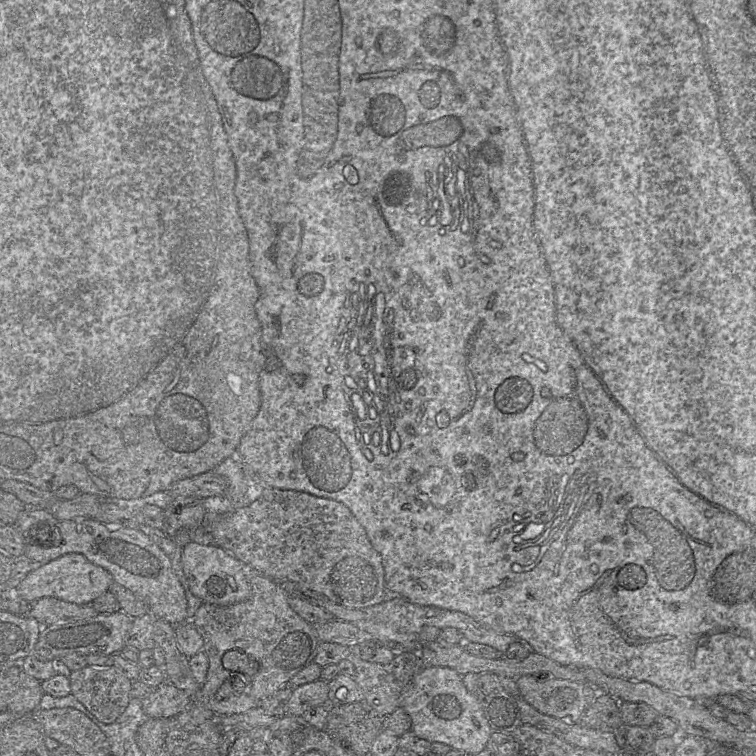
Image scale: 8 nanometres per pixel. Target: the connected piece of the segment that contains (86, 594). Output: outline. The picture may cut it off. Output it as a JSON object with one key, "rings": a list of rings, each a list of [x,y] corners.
{"rings":[[[69,553],[36,566],[17,585],[14,596],[23,601],[53,597],[76,605],[90,605],[97,597],[108,591],[112,582],[113,579],[106,570],[92,564],[82,554]]]}

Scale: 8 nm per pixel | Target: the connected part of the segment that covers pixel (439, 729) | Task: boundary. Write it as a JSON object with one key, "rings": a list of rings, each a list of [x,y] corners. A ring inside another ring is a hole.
{"rings":[[[447,666],[424,667],[418,672],[403,690],[400,707],[410,716],[411,731],[419,738],[431,743],[441,742],[452,749],[462,750],[468,754],[476,754],[484,750],[493,732],[476,695],[466,688],[462,676]]]}

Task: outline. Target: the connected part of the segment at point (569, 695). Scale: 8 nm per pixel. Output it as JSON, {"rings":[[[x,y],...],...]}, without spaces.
{"rings":[[[546,672],[525,674],[514,680],[521,697],[527,703],[543,714],[567,721],[578,721],[599,693],[587,682],[559,679]]]}

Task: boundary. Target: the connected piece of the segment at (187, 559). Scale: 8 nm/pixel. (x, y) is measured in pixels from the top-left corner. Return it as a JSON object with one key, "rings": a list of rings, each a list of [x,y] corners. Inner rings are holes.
{"rings":[[[194,541],[188,543],[181,550],[181,564],[189,590],[203,603],[227,606],[245,601],[251,594],[251,587],[244,575],[245,564],[216,545],[199,544]]]}

